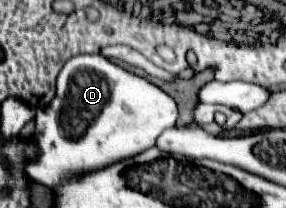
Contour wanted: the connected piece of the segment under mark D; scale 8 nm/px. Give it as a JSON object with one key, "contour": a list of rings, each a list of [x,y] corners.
{"contour":[[[102,54],[74,56],[64,64],[64,68],[58,74],[56,98],[46,110],[36,112],[34,140],[38,146],[38,154],[34,160],[24,162],[24,170],[32,180],[44,186],[60,184],[64,178],[76,176],[78,172],[90,172],[90,168],[104,168],[106,164],[122,160],[122,156],[136,156],[138,152],[152,148],[156,144],[156,138],[166,128],[176,124],[176,118],[176,102],[158,86],[112,64]]]}

